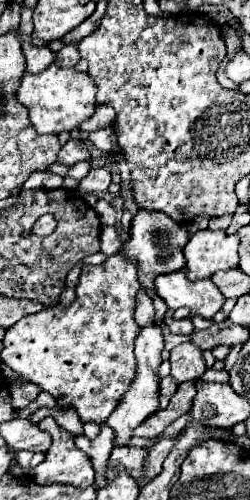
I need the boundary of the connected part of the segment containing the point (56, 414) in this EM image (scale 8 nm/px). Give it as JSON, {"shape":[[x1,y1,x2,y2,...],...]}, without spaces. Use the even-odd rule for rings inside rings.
{"shape":[[54,408,50,410,50,416,54,418,57,424,74,436,83,434,83,424,80,421,77,413,72,408]]}

